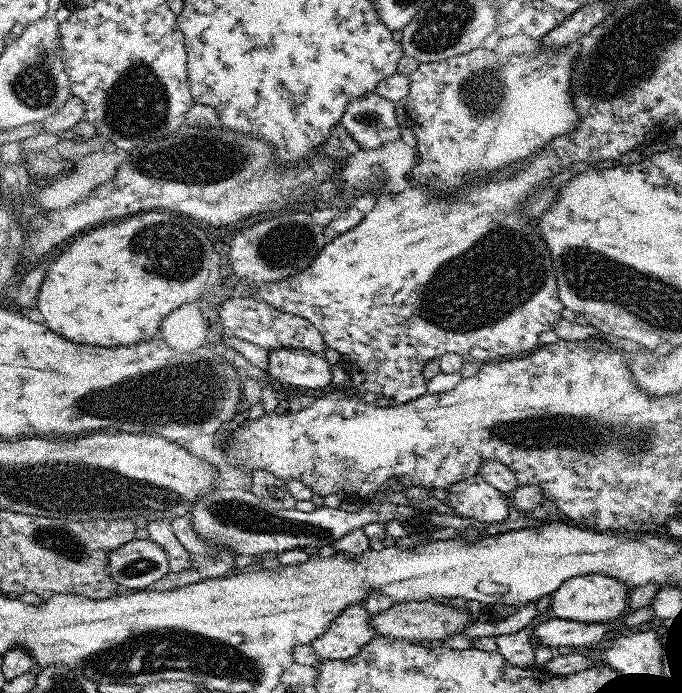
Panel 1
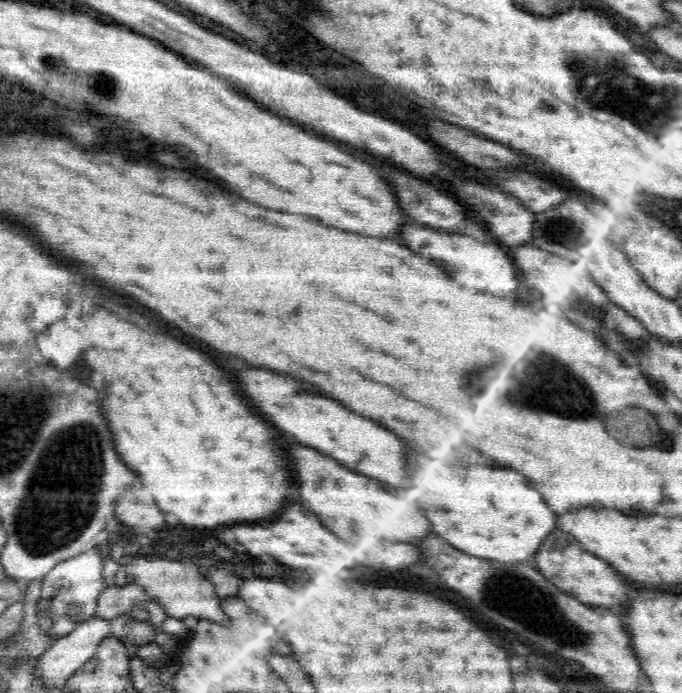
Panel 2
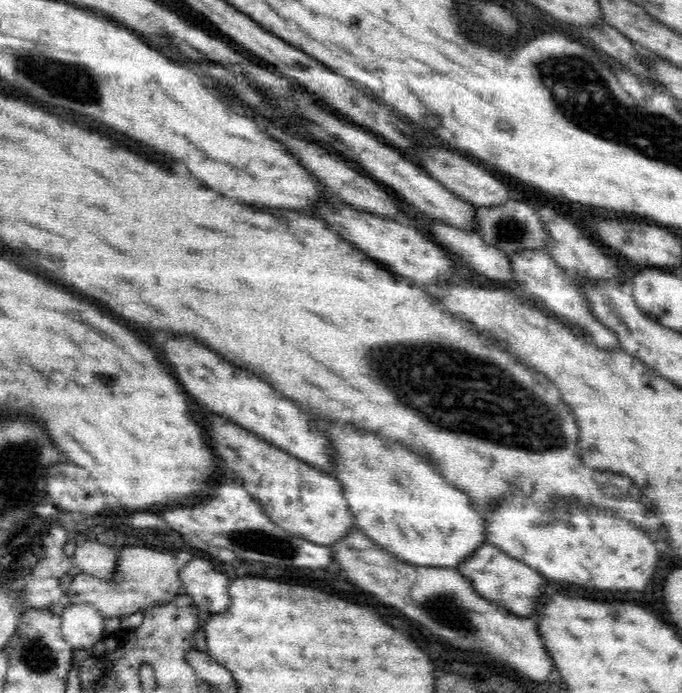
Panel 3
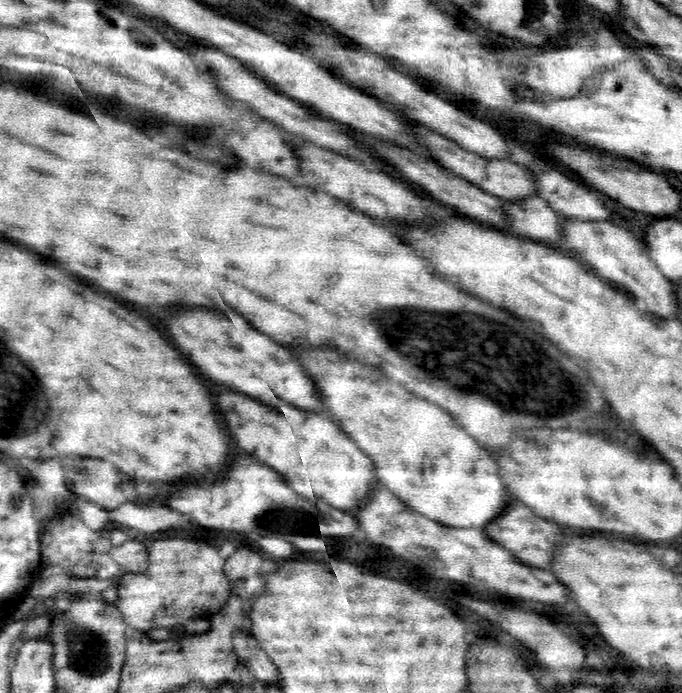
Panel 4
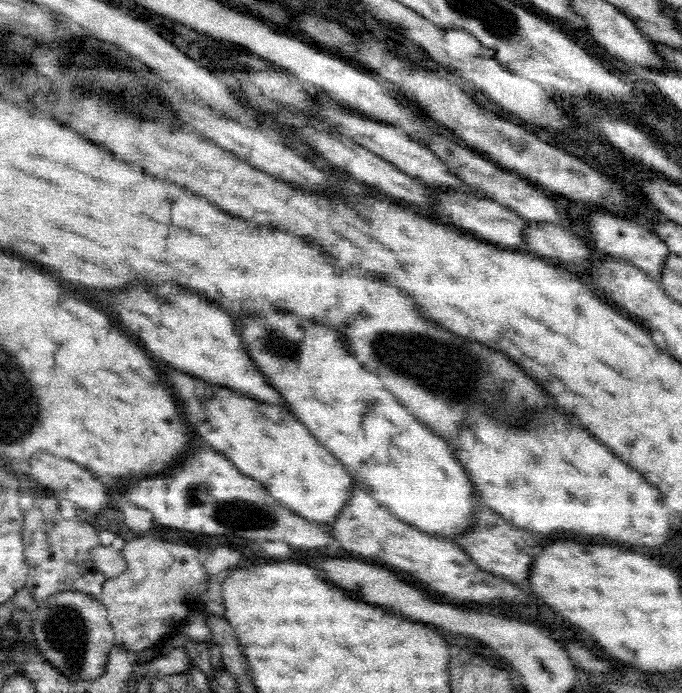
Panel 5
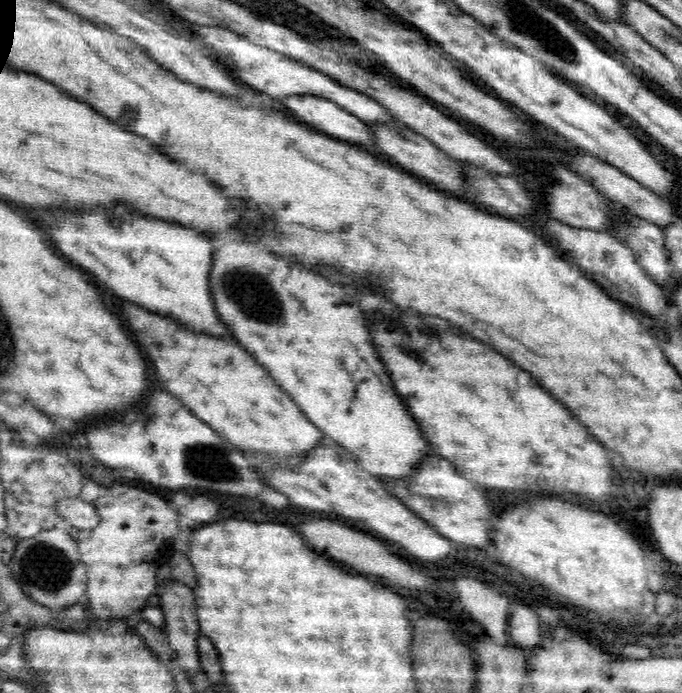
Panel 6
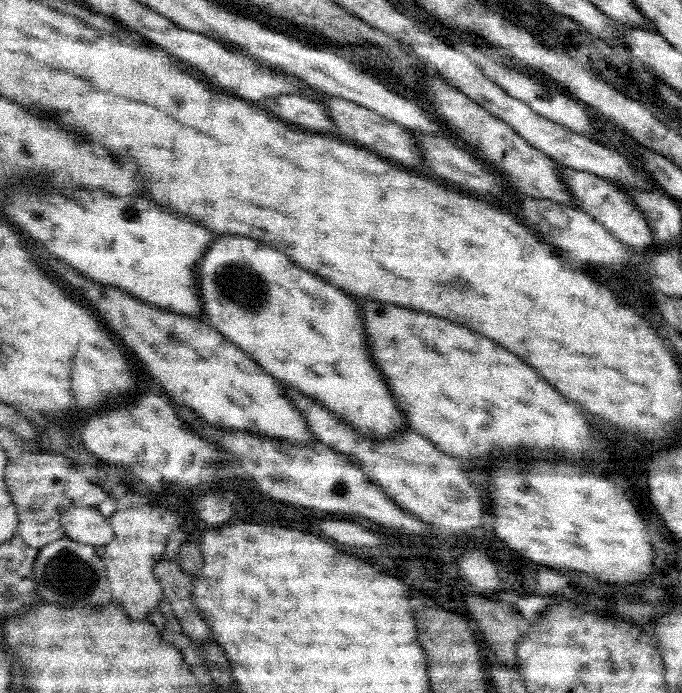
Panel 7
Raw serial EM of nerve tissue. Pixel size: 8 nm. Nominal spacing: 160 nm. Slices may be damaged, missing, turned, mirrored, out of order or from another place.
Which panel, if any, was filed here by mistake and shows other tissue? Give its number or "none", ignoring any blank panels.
1

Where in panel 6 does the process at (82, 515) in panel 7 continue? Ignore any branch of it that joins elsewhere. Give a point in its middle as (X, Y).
(80, 514)

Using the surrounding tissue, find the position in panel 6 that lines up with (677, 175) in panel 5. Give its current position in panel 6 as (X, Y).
(678, 163)

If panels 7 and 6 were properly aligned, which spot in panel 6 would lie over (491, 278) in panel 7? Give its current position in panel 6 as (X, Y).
(481, 276)

